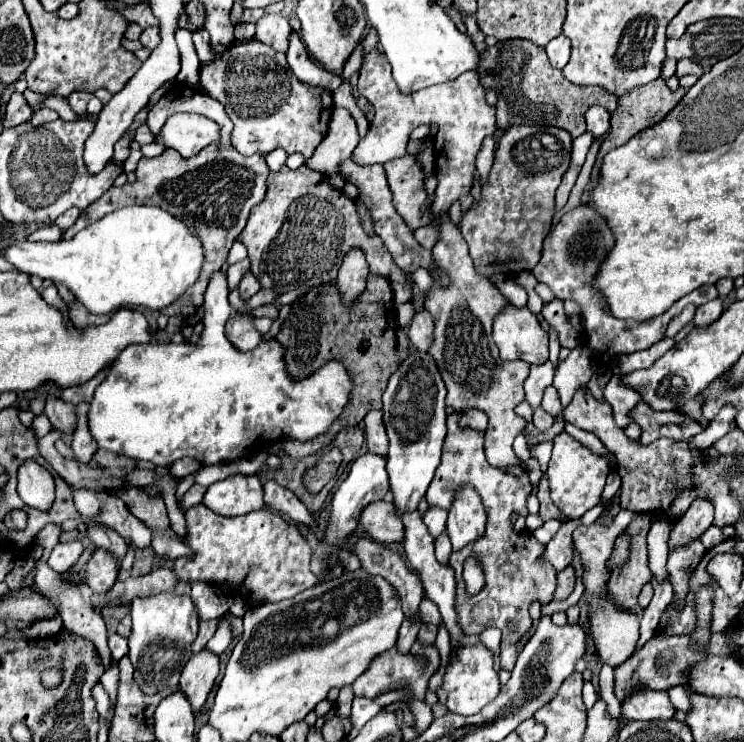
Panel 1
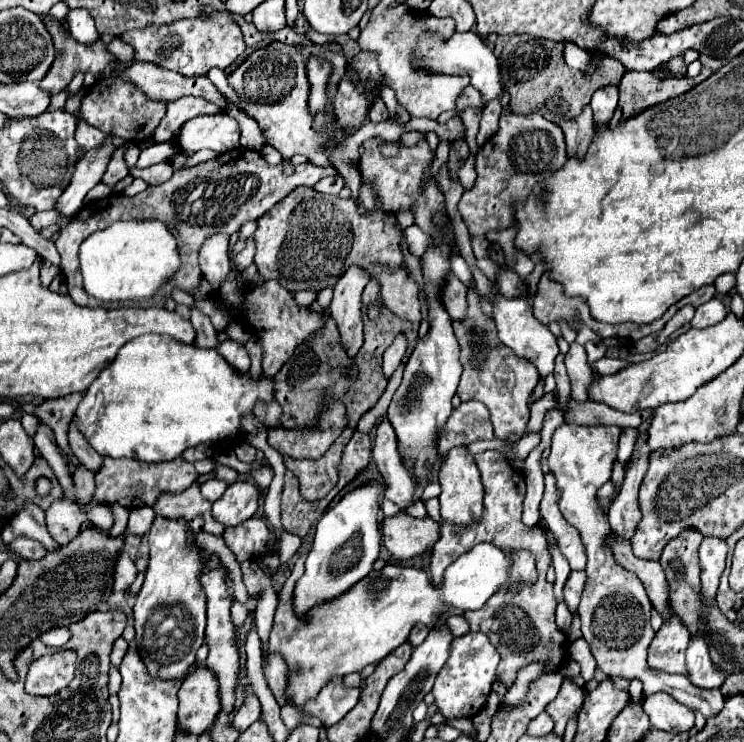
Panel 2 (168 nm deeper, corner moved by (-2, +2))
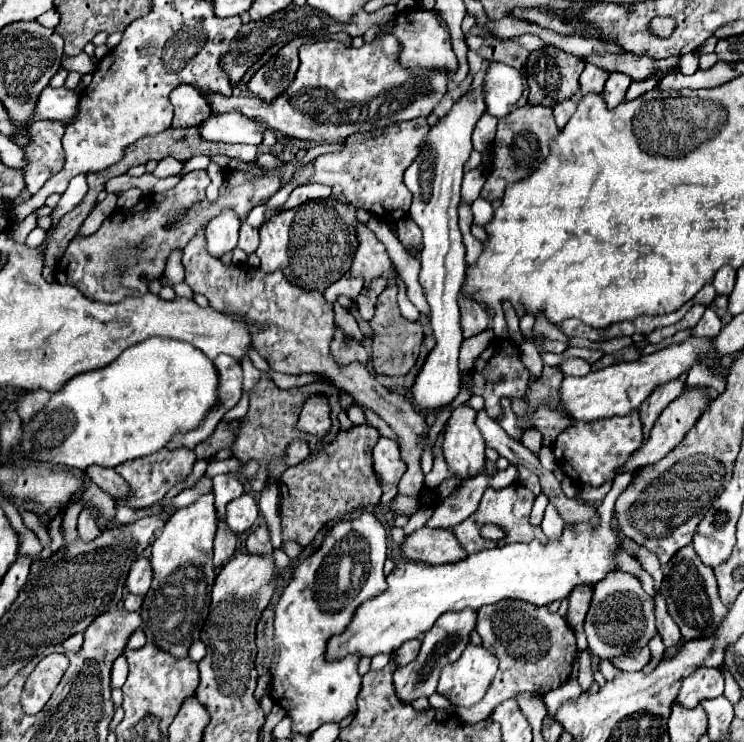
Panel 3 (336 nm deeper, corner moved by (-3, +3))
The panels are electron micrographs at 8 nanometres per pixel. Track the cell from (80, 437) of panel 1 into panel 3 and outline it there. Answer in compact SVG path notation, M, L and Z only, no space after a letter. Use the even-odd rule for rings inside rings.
M82 510L80 512L80 518L78 518L78 534L84 542L92 542L94 538L100 536L100 528L94 520L94 514L92 510Z

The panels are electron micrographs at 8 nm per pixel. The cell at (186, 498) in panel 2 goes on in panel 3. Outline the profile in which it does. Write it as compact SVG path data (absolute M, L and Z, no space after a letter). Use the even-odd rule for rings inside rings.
M218 524L218 534L214 540L214 566L216 568L224 566L224 562L232 558L234 550L236 550L236 534L224 524Z

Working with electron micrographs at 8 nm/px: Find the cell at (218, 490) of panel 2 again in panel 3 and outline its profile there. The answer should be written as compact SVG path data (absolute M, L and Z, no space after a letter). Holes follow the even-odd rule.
M220 474L212 478L212 484L214 484L218 518L225 521L226 504L240 498L240 494L244 494L244 484L234 474Z

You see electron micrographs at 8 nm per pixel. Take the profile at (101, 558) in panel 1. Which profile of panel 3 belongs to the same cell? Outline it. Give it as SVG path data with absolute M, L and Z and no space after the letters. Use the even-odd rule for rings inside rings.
M138 558L132 564L132 568L130 568L130 574L128 574L128 580L126 580L126 588L132 594L146 596L148 590L150 590L150 582L152 582L150 560L148 558Z

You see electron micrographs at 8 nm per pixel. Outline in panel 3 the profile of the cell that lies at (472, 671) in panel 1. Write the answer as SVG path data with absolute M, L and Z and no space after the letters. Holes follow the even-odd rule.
M468 644L456 662L442 668L436 692L452 702L452 706L472 706L482 700L494 674L498 658L482 646Z

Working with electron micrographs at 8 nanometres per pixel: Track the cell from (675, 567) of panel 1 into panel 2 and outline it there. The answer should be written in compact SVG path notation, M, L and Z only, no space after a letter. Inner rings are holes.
M671 601L667 607L669 607L669 619L663 621L661 629L655 633L647 661L653 669L689 677L685 663L685 647L689 643L690 633L683 621L675 615Z

